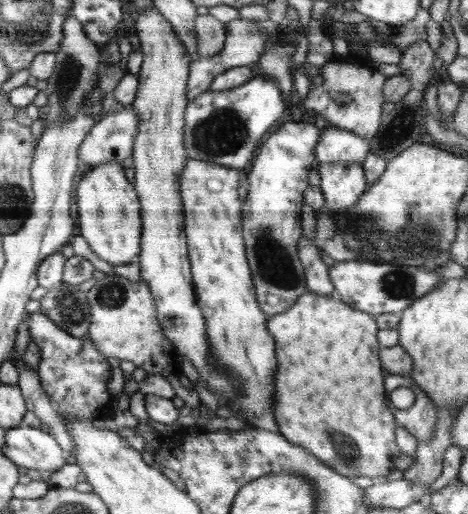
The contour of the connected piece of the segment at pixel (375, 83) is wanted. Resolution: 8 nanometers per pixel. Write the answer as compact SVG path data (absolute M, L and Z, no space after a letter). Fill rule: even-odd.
M350 58L330 60L322 66L319 73L322 84L312 85L306 98L302 98L300 108L314 110L329 124L340 130L352 132L371 141L379 130L384 114L383 86L387 78L374 67L360 66Z

